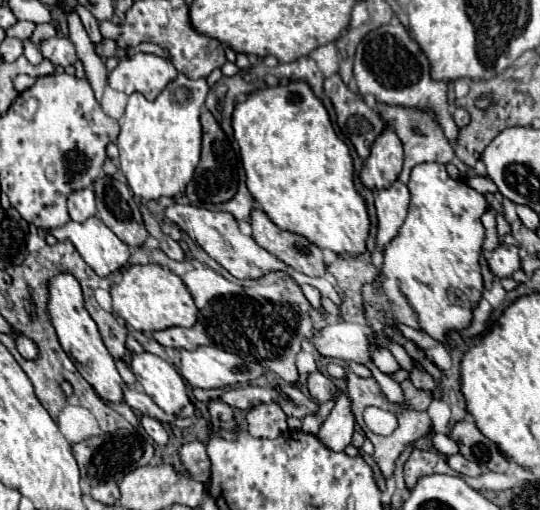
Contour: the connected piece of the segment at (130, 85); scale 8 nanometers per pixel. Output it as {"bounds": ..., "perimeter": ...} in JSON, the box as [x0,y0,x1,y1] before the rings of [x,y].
{"bounds":[108,53,178,101],"perimeter":[[[136,53],[118,63],[118,67],[108,75],[108,85],[126,95],[138,91],[154,101],[176,73],[178,71],[170,61],[150,53]]]}

